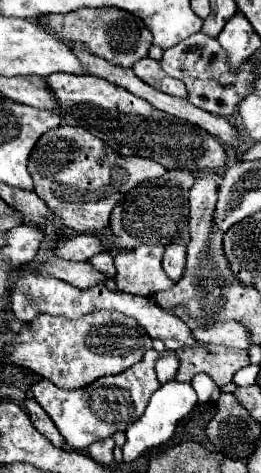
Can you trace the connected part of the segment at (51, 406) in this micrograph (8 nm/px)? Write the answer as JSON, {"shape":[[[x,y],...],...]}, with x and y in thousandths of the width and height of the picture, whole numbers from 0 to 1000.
{"shape":[[[575,738],[544,755],[544,763],[529,763],[475,789],[452,789],[429,797],[383,797],[337,818],[284,822],[284,827],[230,822],[184,801],[153,801],[146,810],[123,814],[123,831],[130,831],[130,844],[184,873],[184,882],[207,890],[245,932],[276,949],[314,953],[383,928],[429,924],[444,911],[483,911],[552,873],[575,835],[613,818],[613,805],[590,780],[605,755],[613,746]]]}

